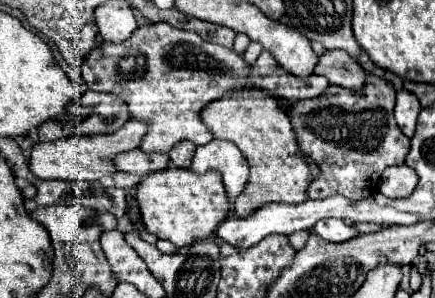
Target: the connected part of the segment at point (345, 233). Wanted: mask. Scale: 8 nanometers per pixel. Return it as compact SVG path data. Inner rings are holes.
M323 219L315 225L315 233L329 243L343 243L361 235L353 225L339 219Z

